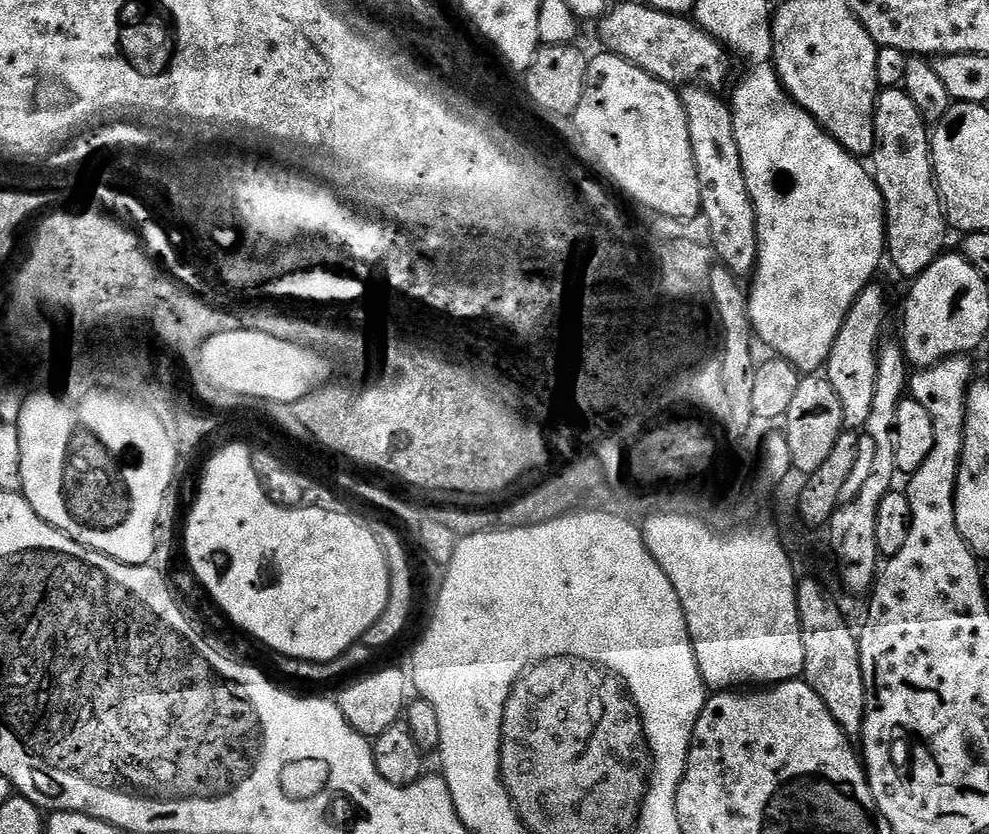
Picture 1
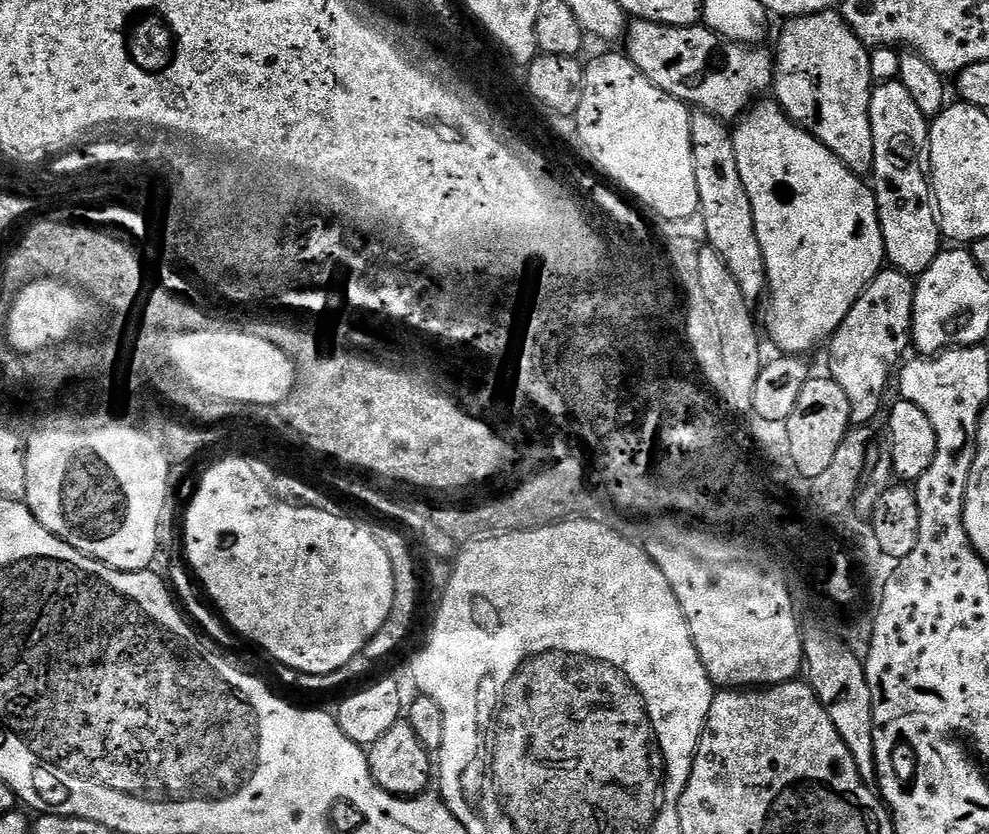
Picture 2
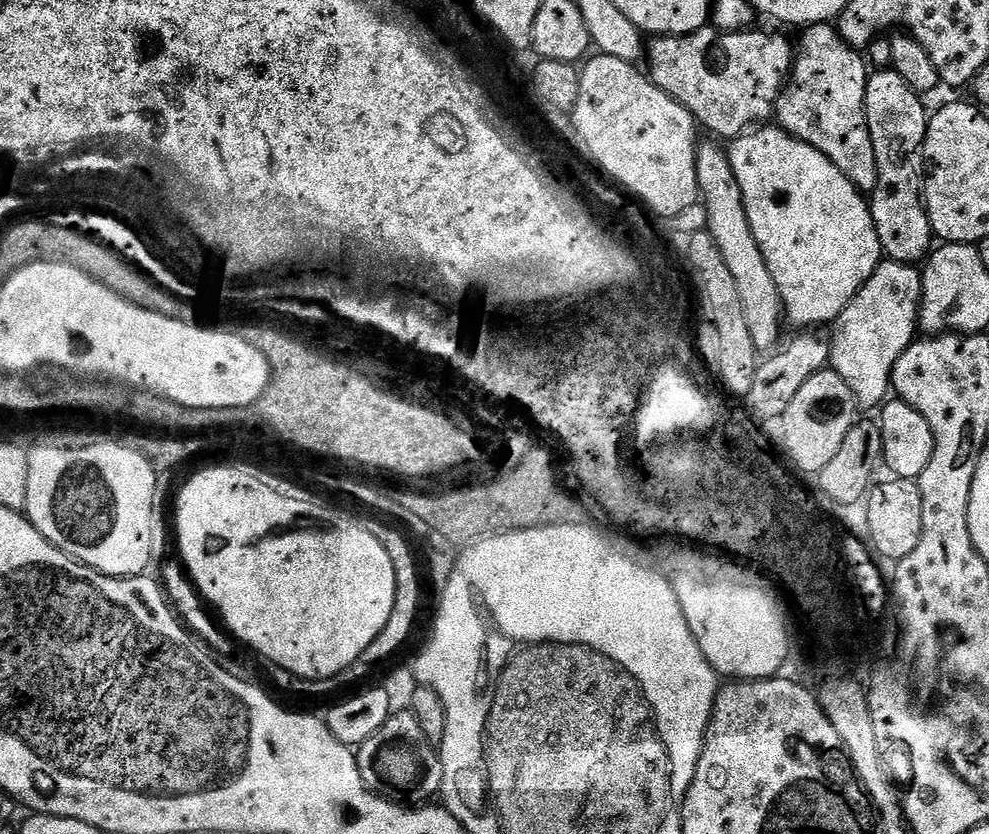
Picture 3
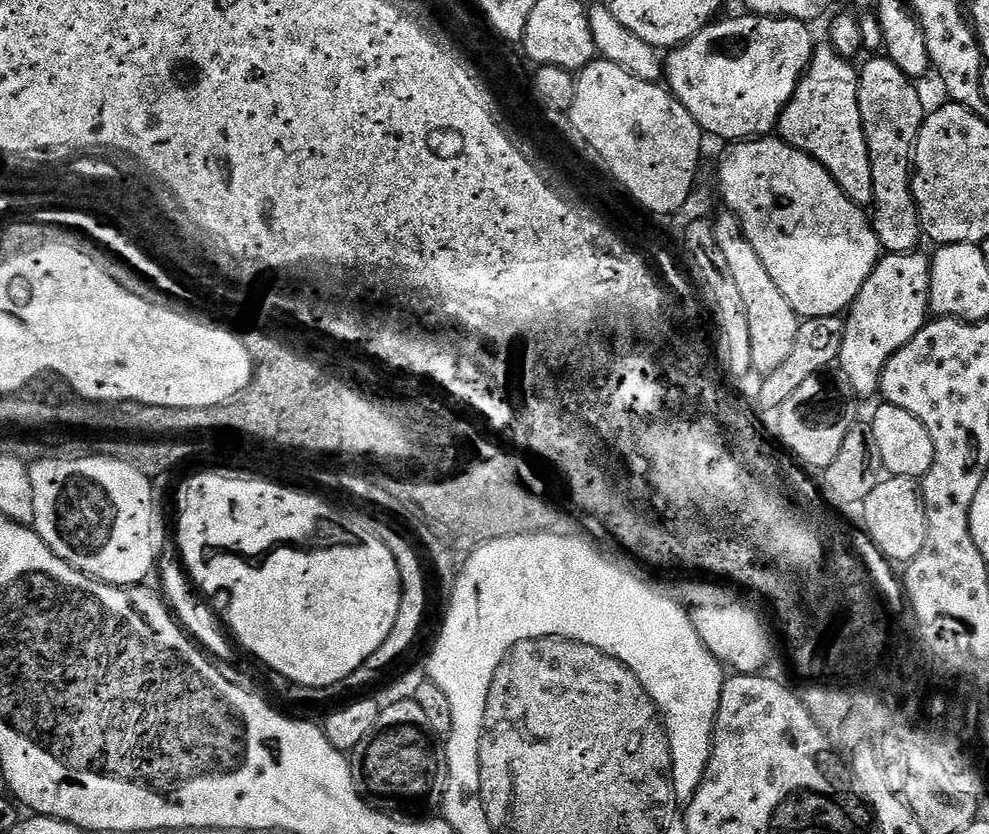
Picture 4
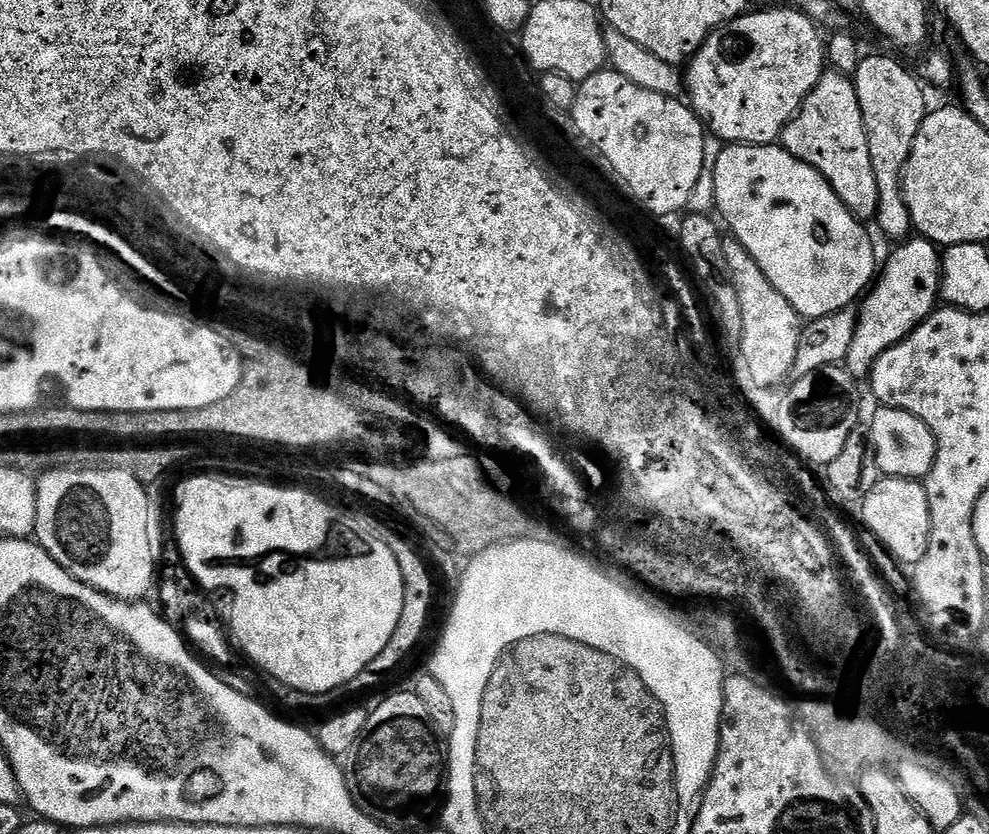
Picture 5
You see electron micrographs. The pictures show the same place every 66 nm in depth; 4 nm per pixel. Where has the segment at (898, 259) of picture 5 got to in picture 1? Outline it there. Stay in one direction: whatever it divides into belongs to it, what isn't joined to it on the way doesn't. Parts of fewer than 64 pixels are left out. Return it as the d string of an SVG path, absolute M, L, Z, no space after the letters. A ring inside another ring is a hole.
M873 282L864 289L864 293L854 302L854 306L850 306L842 322L842 330L838 330L838 338L834 338L834 346L828 355L826 375L830 386L834 386L838 399L842 401L845 429L863 429L870 418L878 378L876 353L880 351L882 337L885 335L884 323L887 320L888 292L879 282Z

